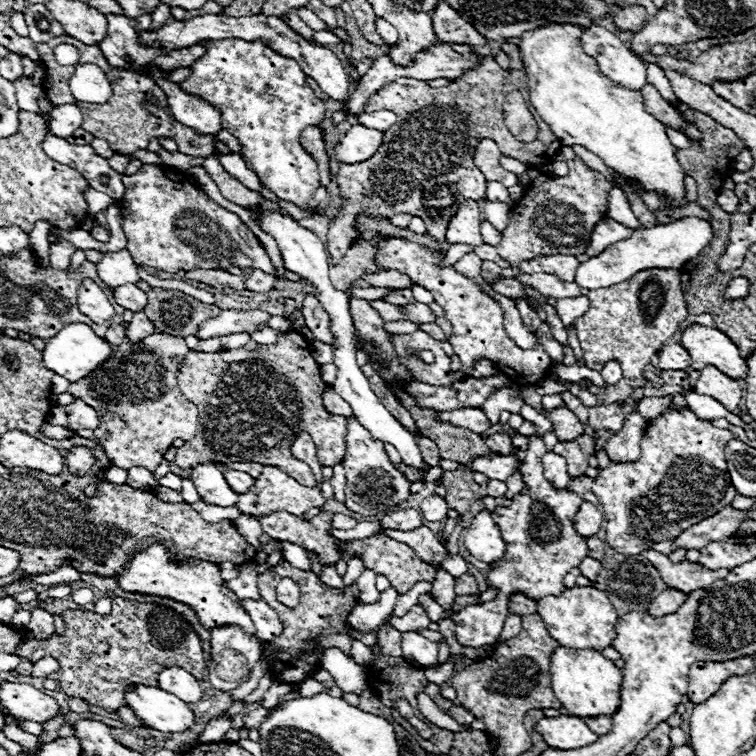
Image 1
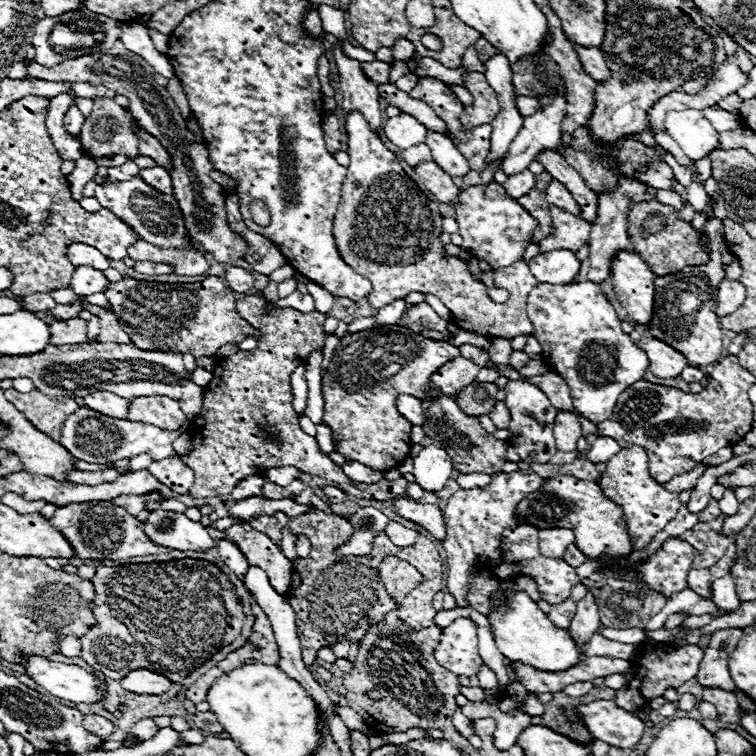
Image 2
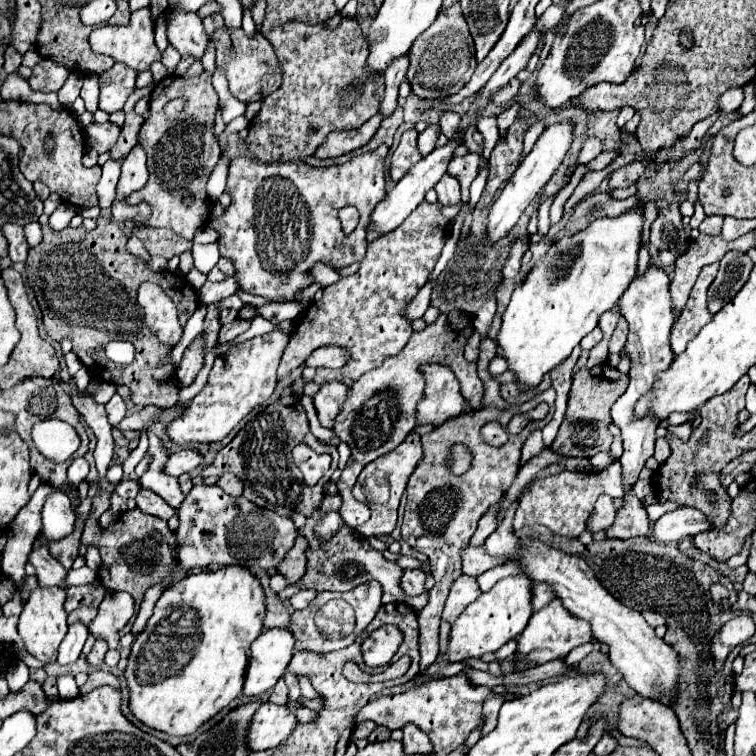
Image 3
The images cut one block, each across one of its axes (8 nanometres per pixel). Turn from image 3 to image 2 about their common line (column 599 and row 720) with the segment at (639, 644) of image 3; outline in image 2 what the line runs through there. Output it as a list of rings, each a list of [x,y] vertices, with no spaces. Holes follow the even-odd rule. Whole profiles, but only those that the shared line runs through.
[[[596,700],[578,706],[580,718],[594,740],[602,740],[610,746],[630,750],[644,736],[644,724],[638,716],[624,712],[614,700]]]

